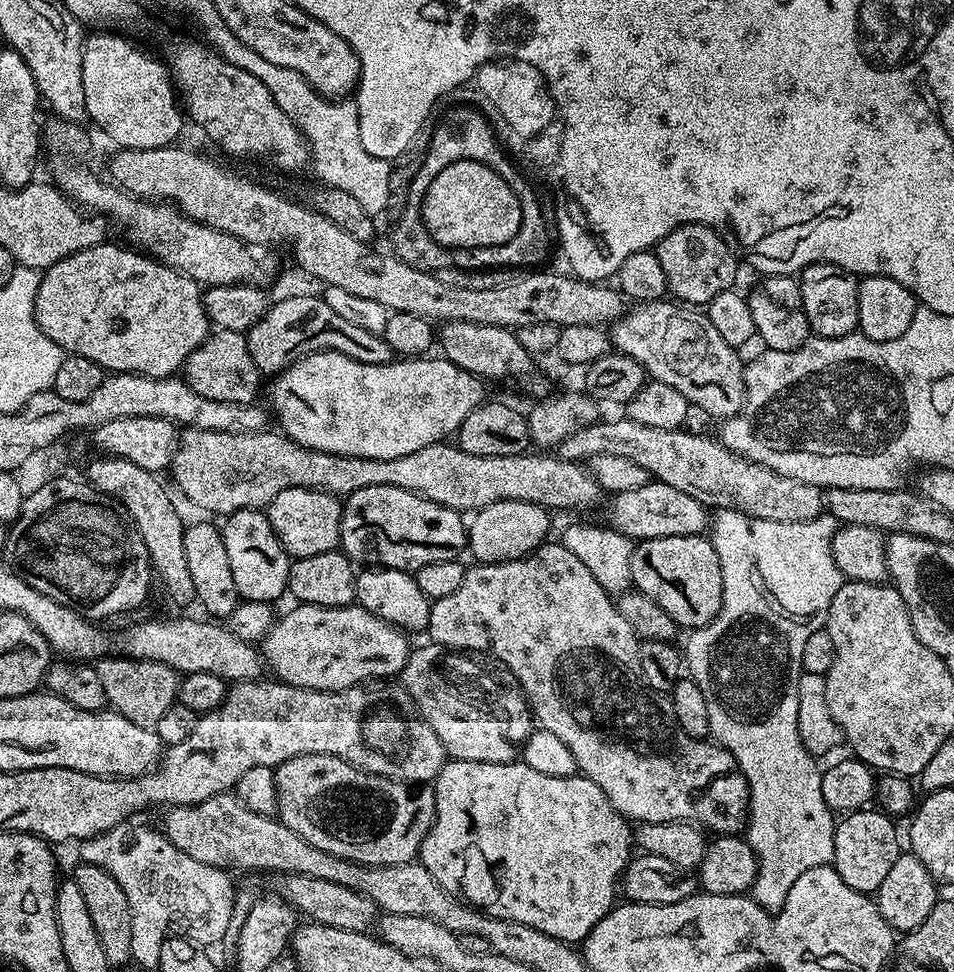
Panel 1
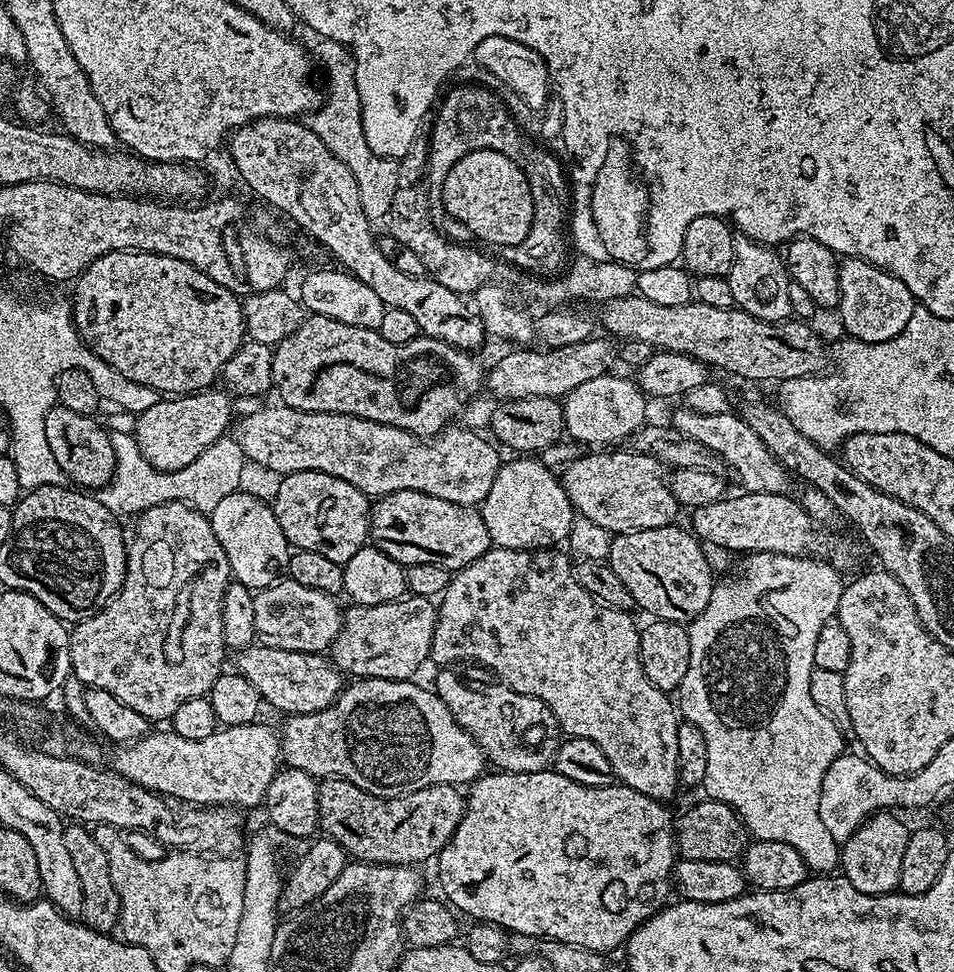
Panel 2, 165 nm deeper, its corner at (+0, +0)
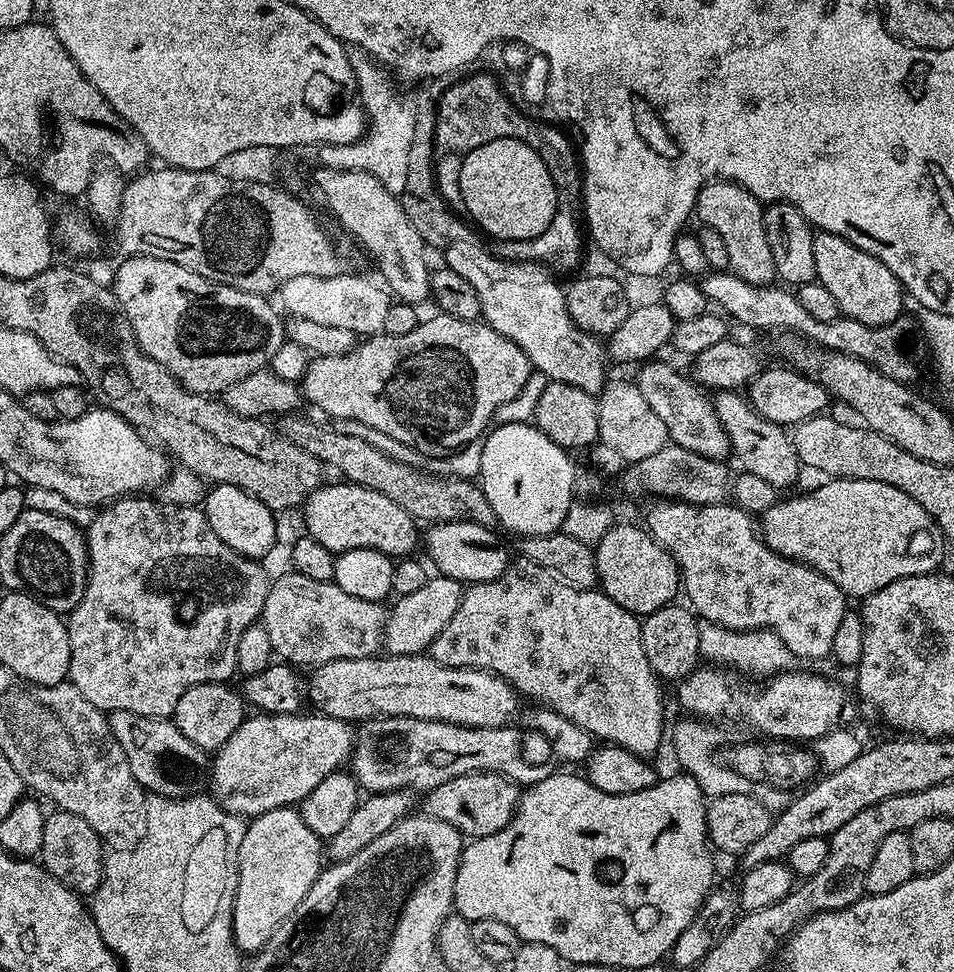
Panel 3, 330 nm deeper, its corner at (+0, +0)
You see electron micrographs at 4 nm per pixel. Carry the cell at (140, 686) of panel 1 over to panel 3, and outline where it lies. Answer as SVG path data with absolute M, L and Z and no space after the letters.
M121 498L115 502L109 503L107 506L101 507L100 512L91 517L90 523L86 528L86 543L88 546L88 585L84 588L84 597L78 602L78 606L74 611L67 613L66 623L68 625L68 637L70 638L70 666L68 667L68 680L78 690L78 694L82 694L82 698L86 698L86 702L90 702L90 706L94 706L102 713L117 712L117 710L126 710L130 714L142 714L143 716L154 716L157 718L168 718L173 715L178 706L178 698L182 698L182 694L186 694L186 690L190 690L199 684L223 684L231 681L231 676L237 675L236 655L238 654L238 638L242 638L242 630L246 630L251 624L260 620L260 615L264 609L266 602L266 594L268 593L268 585L270 576L264 573L264 568L259 559L243 556L234 550L230 550L230 546L226 546L226 542L222 542L222 538L218 538L218 534L214 534L214 530L210 526L210 522L204 517L203 511L199 507L189 506L186 504L170 504L156 500L140 500L144 498Z

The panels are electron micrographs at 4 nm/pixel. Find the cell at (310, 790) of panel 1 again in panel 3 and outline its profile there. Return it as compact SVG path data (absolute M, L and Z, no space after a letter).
M471 772L458 778L450 778L431 789L424 800L423 811L454 826L465 837L489 836L502 830L512 820L520 804L521 789L497 772Z

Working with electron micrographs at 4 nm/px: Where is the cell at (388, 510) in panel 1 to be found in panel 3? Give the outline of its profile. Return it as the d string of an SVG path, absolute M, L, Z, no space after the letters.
M455 520L445 524L432 524L429 532L422 536L422 544L428 547L427 559L441 576L449 576L465 585L490 582L507 570L510 563L508 548L495 536L486 524L475 524L469 520Z

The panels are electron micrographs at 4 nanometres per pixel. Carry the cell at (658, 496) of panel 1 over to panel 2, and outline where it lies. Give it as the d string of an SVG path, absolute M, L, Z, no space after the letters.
M741 491L740 496L725 495L723 500L710 502L710 506L691 509L693 533L705 545L725 548L728 552L751 554L773 552L779 556L808 558L815 554L827 558L832 567L844 570L852 560L852 548L848 544L835 544L823 536L799 499L788 494L766 494L765 492Z

